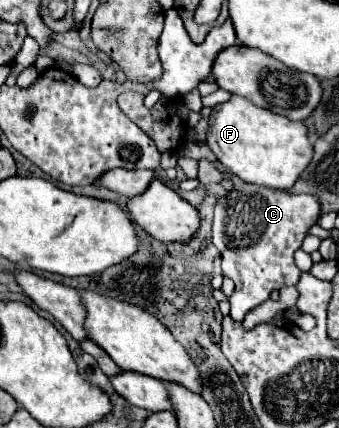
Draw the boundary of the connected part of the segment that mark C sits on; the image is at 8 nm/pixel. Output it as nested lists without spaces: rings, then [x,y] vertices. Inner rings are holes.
[[[240,179],[234,189],[218,199],[214,209],[212,243],[220,249],[222,271],[236,283],[230,295],[230,317],[242,321],[244,315],[270,297],[272,291],[296,285],[300,269],[294,263],[294,251],[302,245],[306,231],[316,223],[320,203],[314,195],[290,195]]]

